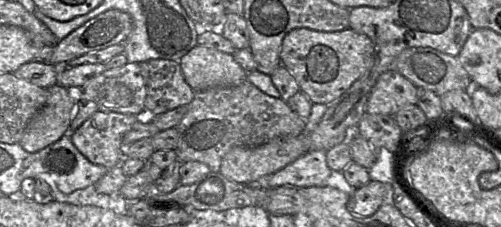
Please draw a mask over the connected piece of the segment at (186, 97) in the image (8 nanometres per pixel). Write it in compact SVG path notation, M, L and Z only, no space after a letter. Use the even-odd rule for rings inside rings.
M151 59L140 63L146 87L145 108L155 115L188 105L195 91L186 82L178 62Z

